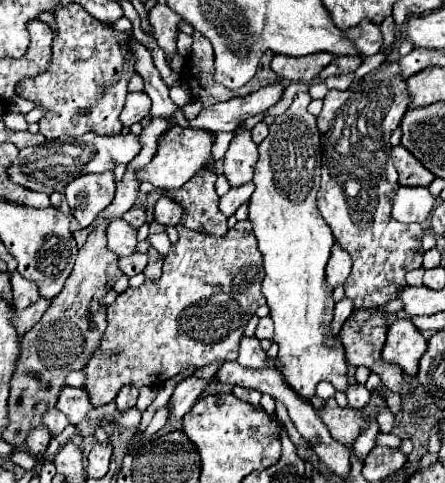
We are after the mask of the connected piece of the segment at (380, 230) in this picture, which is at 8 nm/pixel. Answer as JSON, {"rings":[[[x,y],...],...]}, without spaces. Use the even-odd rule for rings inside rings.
{"rings":[[[397,62],[383,64],[375,72],[355,80],[349,90],[329,90],[325,96],[323,112],[317,116],[317,126],[321,132],[323,162],[321,162],[321,190],[319,190],[319,212],[327,220],[335,242],[349,252],[353,268],[345,280],[345,296],[353,302],[355,310],[377,308],[387,300],[393,300],[397,290],[405,284],[405,274],[413,268],[419,268],[423,262],[421,238],[425,234],[423,226],[417,223],[395,222],[391,216],[391,204],[397,184],[397,170],[391,162],[391,134],[399,128],[401,118],[409,104],[409,94],[405,92],[407,84],[401,78]]]}

